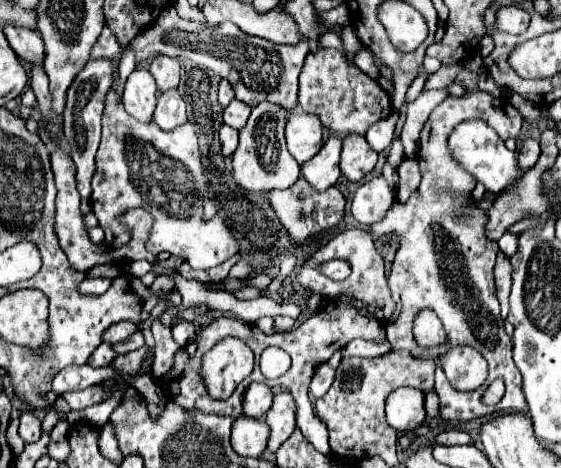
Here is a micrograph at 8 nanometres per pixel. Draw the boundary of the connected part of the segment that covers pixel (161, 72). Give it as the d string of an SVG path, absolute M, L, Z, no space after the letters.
M155 55L149 65L149 71L155 77L159 91L167 91L167 89L173 89L179 85L181 65L179 65L179 59L175 59L175 57Z

